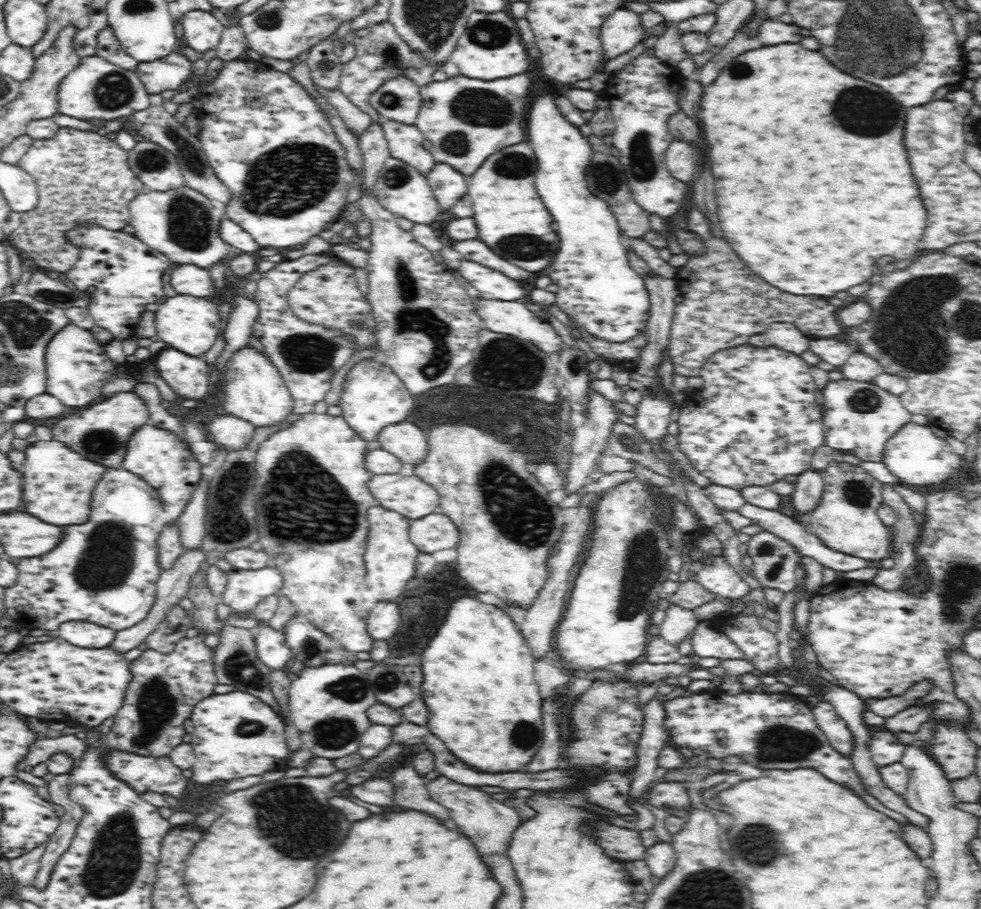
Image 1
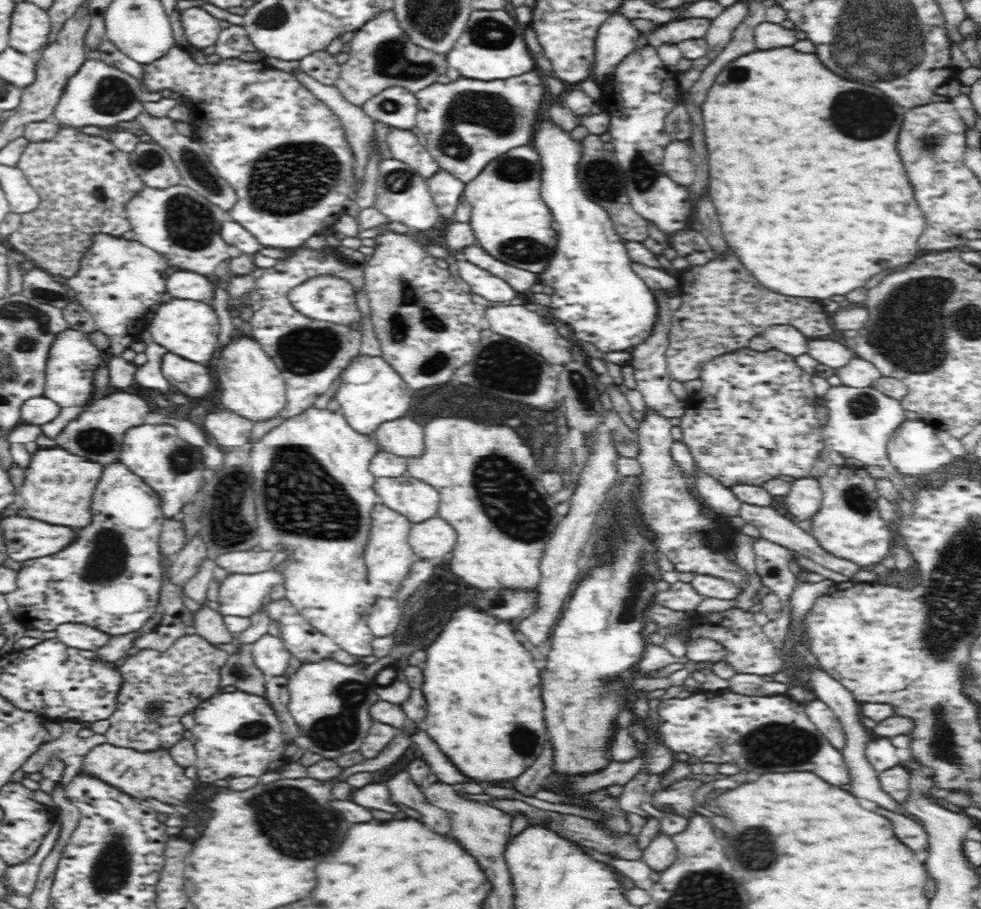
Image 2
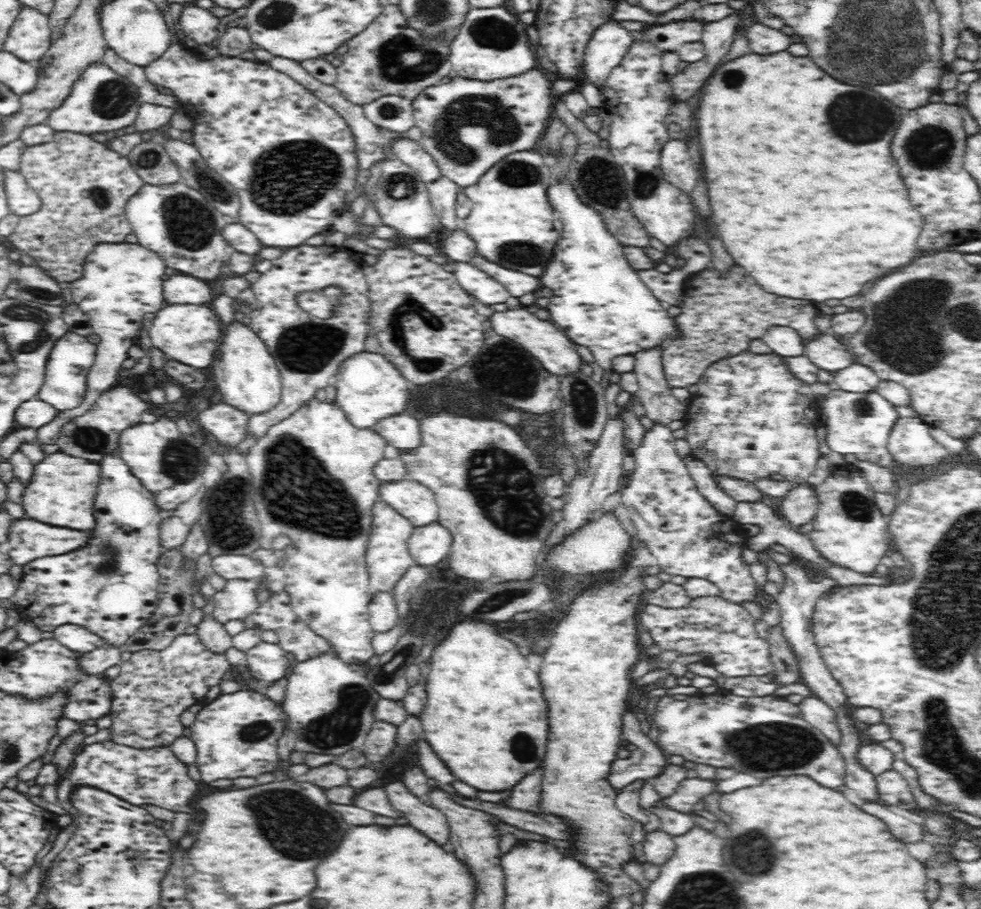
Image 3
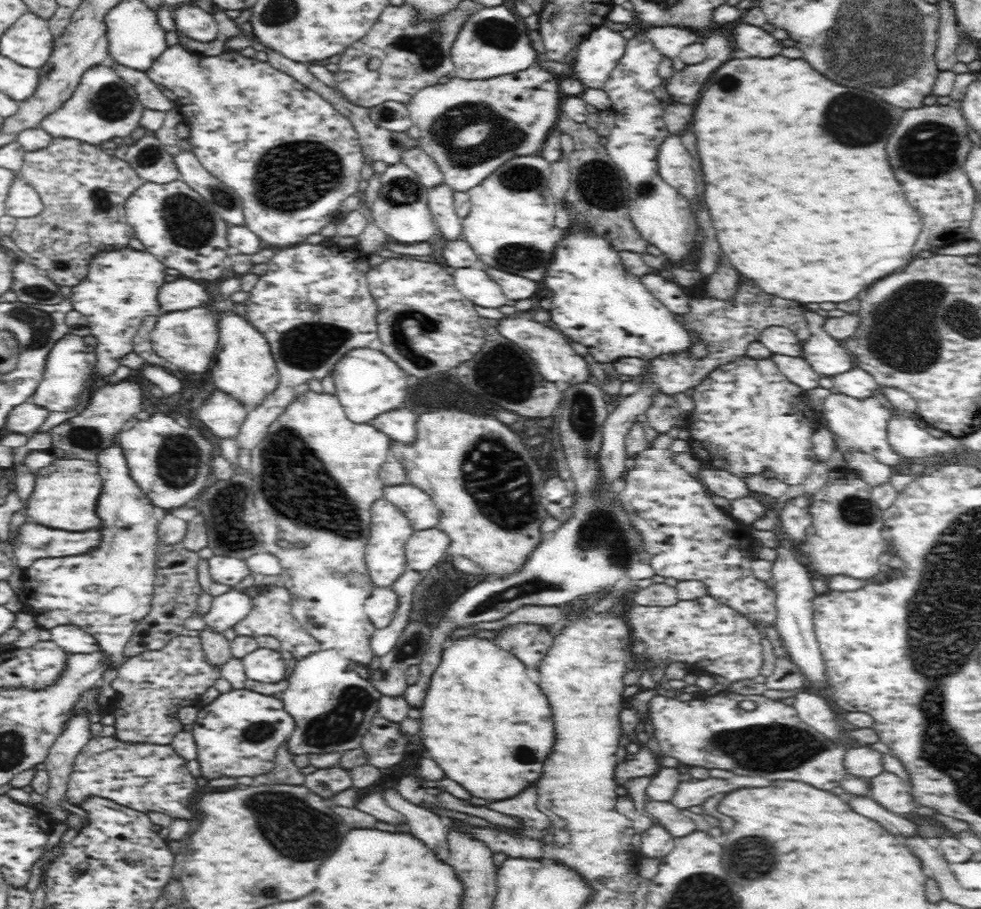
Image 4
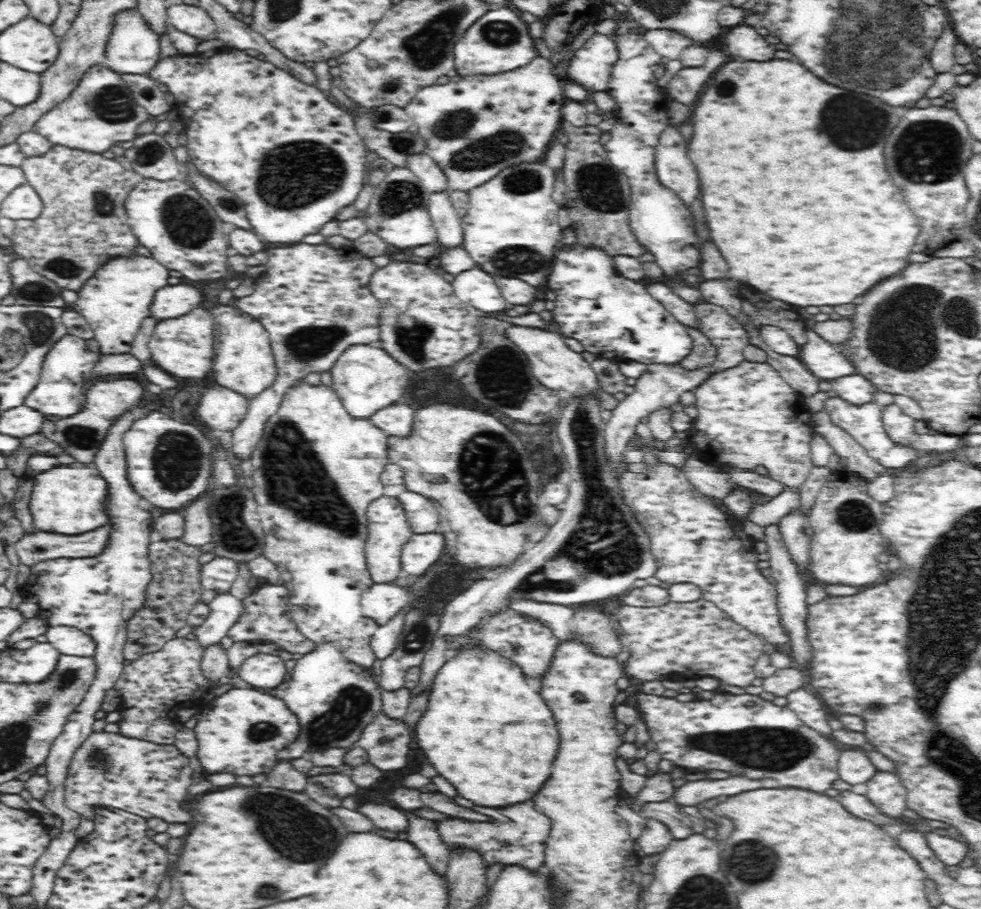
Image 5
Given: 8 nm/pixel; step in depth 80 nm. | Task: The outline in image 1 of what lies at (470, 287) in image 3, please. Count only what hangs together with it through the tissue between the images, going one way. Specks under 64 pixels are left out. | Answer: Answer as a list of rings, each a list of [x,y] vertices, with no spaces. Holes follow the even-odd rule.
[[[464,259],[459,268],[462,276],[486,299],[500,301],[518,301],[527,298],[529,292],[525,284],[506,277],[506,274],[494,269],[482,267],[481,264]]]

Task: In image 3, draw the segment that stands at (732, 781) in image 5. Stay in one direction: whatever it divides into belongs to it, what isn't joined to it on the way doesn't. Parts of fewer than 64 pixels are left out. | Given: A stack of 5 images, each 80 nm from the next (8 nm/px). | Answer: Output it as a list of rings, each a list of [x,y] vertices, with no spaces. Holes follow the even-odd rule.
[[[689,778],[682,780],[678,789],[670,796],[660,798],[655,805],[668,807],[669,810],[690,814],[694,812],[694,804],[702,800],[706,794],[712,794],[715,783],[712,780],[700,780],[700,778]]]

